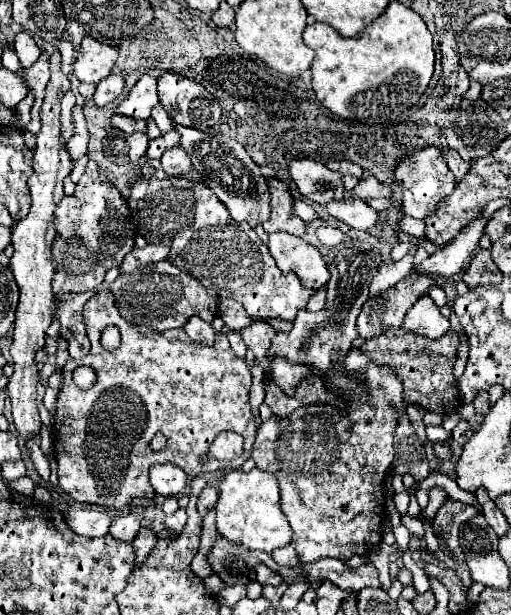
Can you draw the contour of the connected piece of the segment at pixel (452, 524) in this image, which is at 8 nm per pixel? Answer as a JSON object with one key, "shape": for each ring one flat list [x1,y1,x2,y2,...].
{"shape":[[447,498,447,502,439,508,439,512,437,512,435,520,433,520,435,536,445,540,449,552,451,552,457,560,463,560,461,548,459,548,459,540,457,540,457,528,459,528,461,522,465,522,467,518,471,518,471,516,475,516,475,514,477,514,477,508]]}

